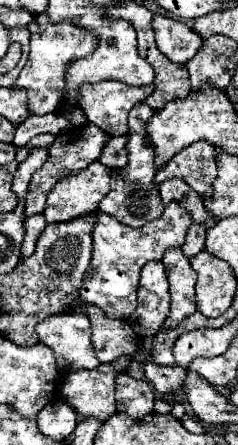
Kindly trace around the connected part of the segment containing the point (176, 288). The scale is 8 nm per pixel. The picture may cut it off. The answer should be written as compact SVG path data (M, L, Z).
M168 249L162 259L168 281L170 281L170 317L164 321L162 329L176 327L184 317L196 313L194 303L194 285L196 285L196 271L190 267L188 259L184 257L182 249Z

